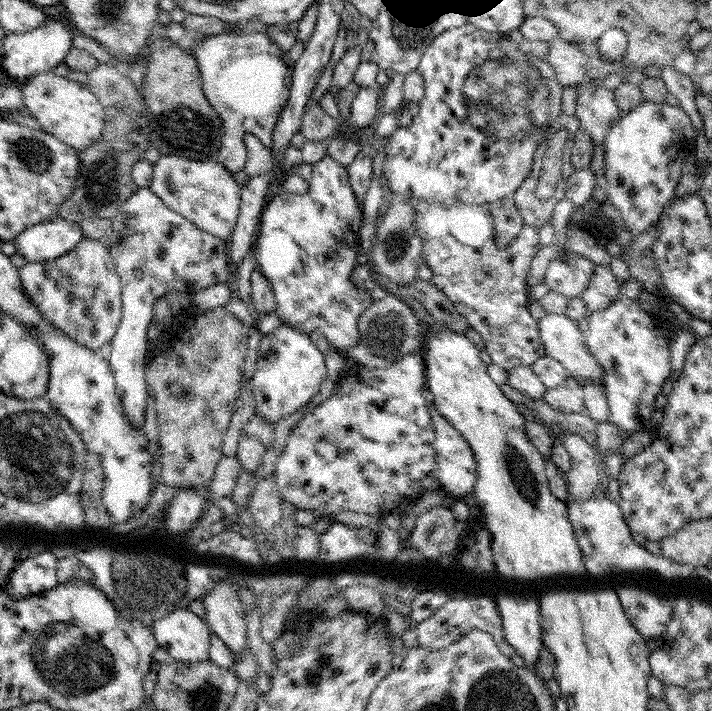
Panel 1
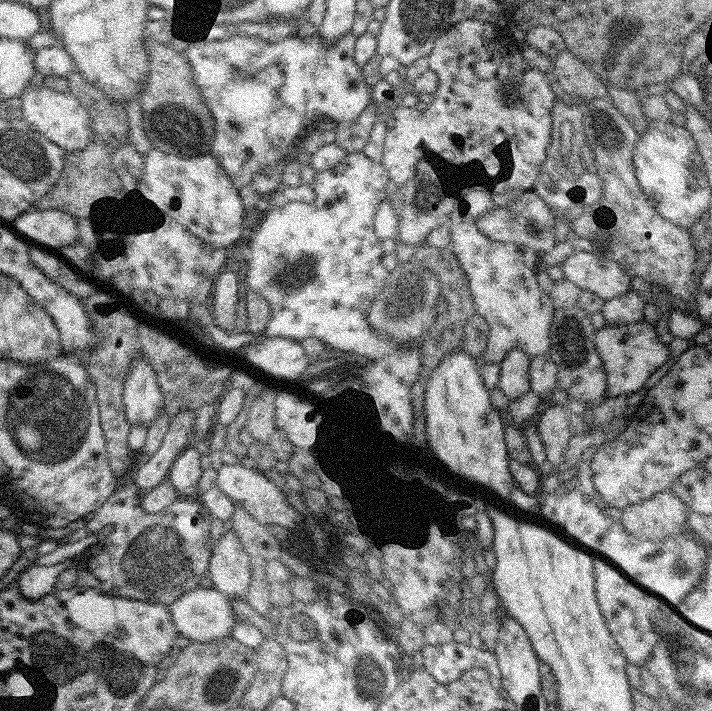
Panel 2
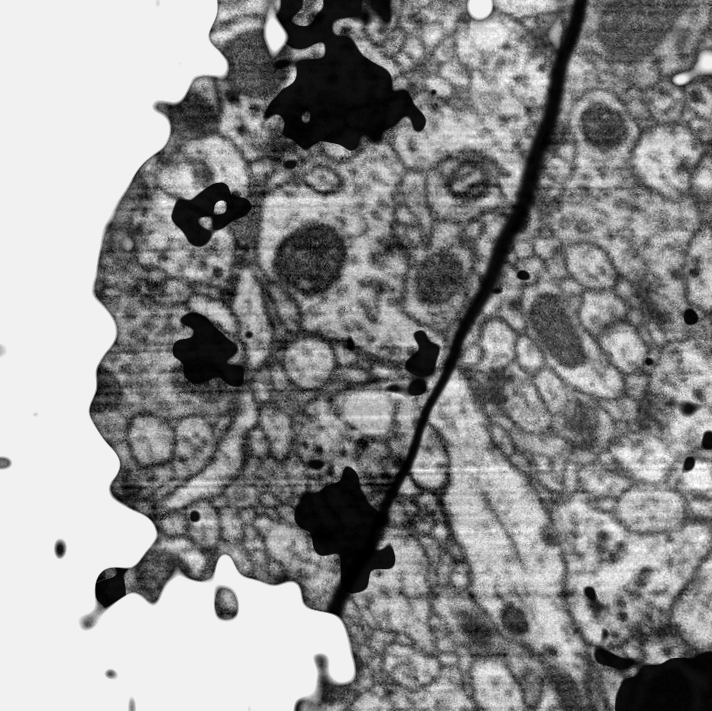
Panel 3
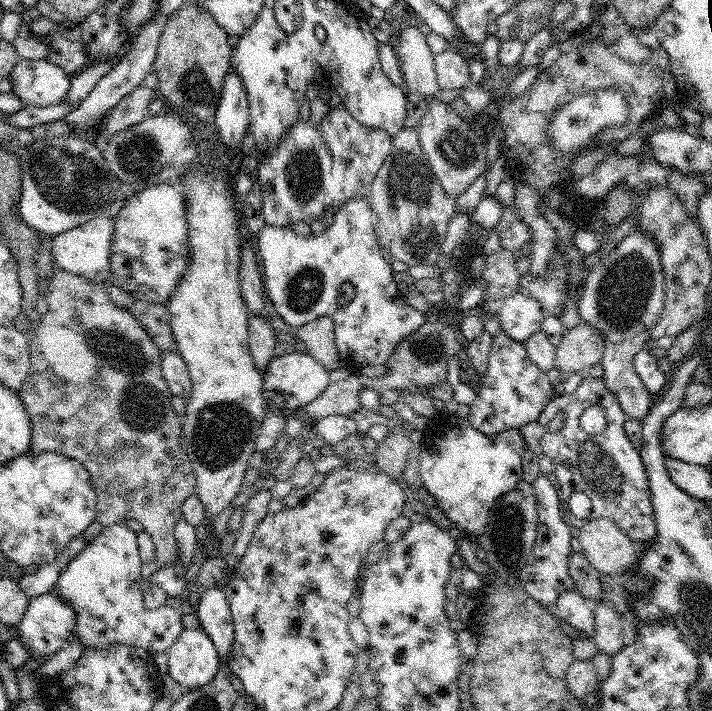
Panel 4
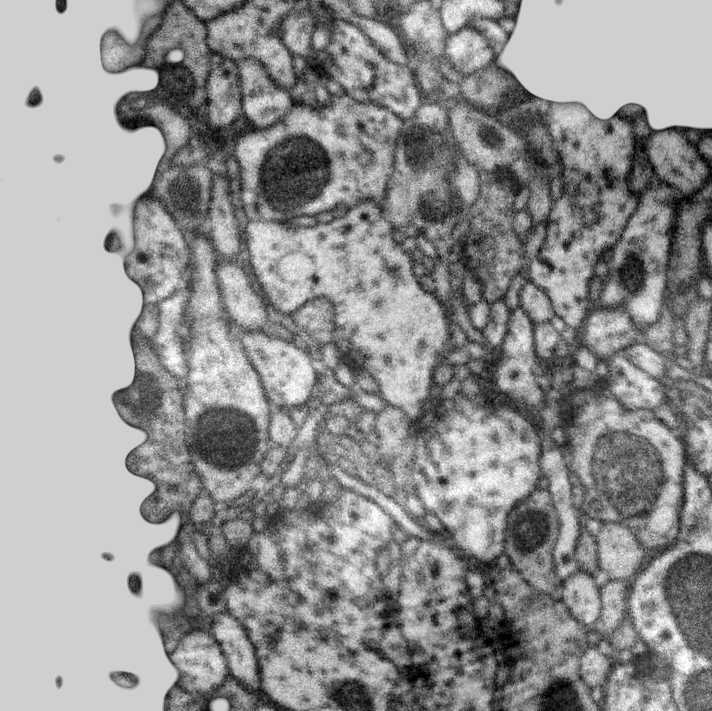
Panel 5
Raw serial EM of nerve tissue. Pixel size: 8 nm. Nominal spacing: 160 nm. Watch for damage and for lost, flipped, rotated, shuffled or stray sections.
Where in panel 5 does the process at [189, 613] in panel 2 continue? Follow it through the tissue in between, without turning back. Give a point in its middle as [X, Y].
[198, 666]

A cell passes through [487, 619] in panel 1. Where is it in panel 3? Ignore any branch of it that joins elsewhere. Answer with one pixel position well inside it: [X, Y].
[405, 665]

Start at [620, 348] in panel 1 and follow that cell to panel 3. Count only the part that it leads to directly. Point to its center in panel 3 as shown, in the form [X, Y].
[622, 345]

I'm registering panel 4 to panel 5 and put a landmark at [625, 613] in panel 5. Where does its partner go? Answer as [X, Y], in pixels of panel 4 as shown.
[619, 615]

